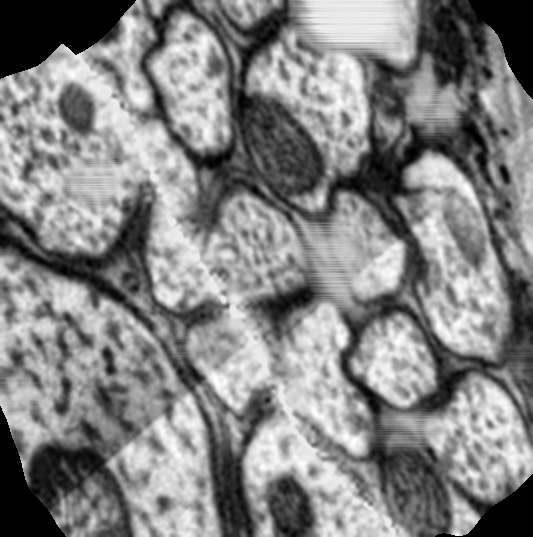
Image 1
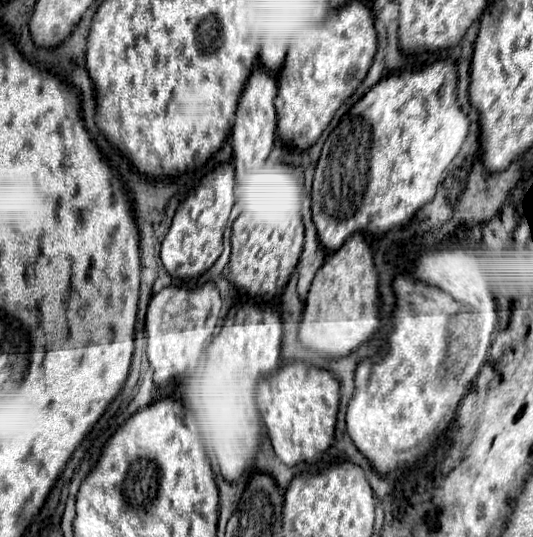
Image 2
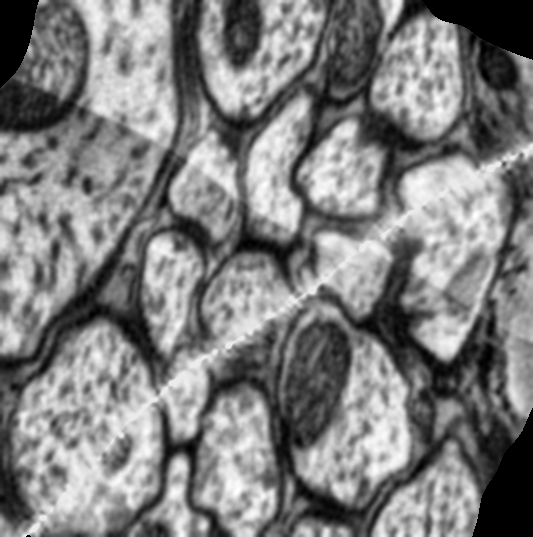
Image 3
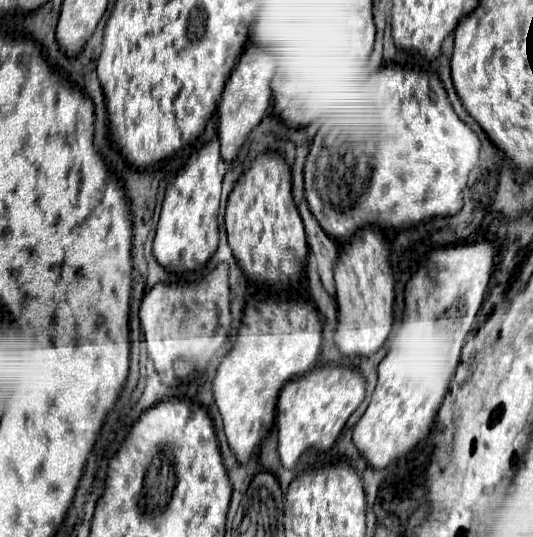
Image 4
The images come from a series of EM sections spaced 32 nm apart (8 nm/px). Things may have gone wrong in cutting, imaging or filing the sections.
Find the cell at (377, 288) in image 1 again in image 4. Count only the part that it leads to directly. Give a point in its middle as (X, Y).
(366, 297)

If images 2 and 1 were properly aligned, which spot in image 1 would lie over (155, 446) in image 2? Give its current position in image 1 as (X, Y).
(275, 465)

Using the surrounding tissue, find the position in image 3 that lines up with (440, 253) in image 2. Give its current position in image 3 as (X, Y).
(426, 346)

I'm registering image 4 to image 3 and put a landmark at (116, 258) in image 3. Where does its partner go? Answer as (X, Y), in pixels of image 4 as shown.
(132, 221)

